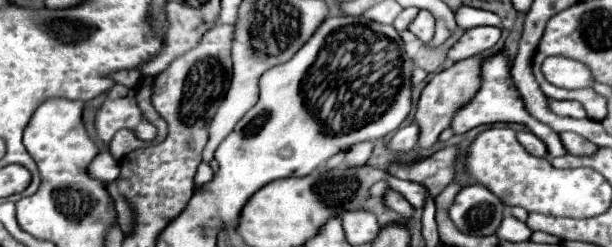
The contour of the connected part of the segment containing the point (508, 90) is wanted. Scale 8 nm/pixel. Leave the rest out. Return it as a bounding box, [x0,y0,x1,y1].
[450,53,568,157]

